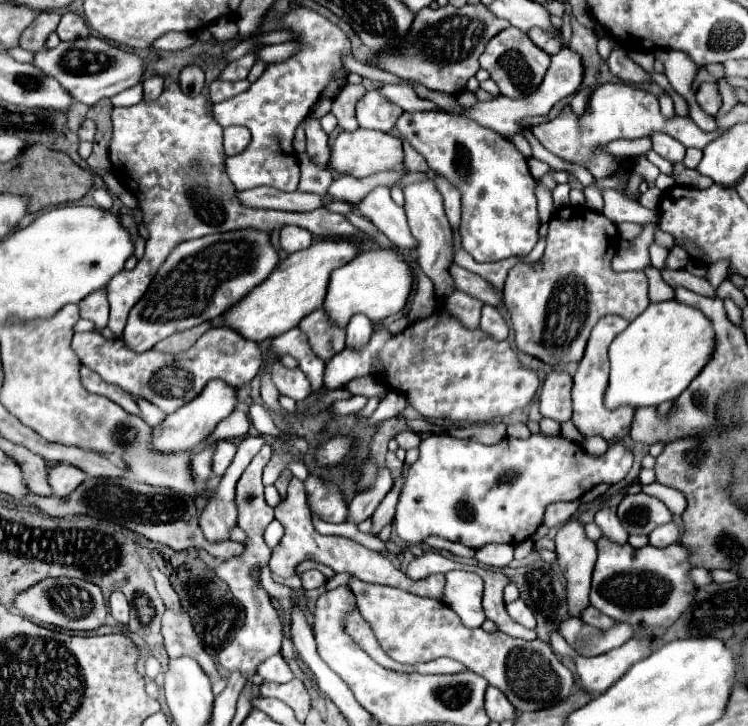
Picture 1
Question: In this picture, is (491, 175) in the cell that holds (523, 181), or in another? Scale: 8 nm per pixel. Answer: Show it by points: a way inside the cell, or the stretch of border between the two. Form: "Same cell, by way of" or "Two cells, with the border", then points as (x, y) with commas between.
Same cell, by way of (504, 173)

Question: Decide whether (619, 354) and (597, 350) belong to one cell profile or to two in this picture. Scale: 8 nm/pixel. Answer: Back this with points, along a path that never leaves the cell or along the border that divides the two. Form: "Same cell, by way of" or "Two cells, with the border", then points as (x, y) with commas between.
Two cells, with the border (630, 322), (629, 326), (615, 337), (608, 350), (610, 375), (604, 394), (604, 404), (610, 410), (618, 409), (620, 406), (631, 406), (636, 410)

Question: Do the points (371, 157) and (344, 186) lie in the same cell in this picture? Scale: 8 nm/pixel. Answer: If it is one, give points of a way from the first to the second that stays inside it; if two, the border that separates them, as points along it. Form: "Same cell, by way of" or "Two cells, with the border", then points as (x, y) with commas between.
Two cells, with the border (342, 175), (363, 178), (373, 175), (373, 173), (380, 173), (394, 168), (399, 170), (404, 166)

